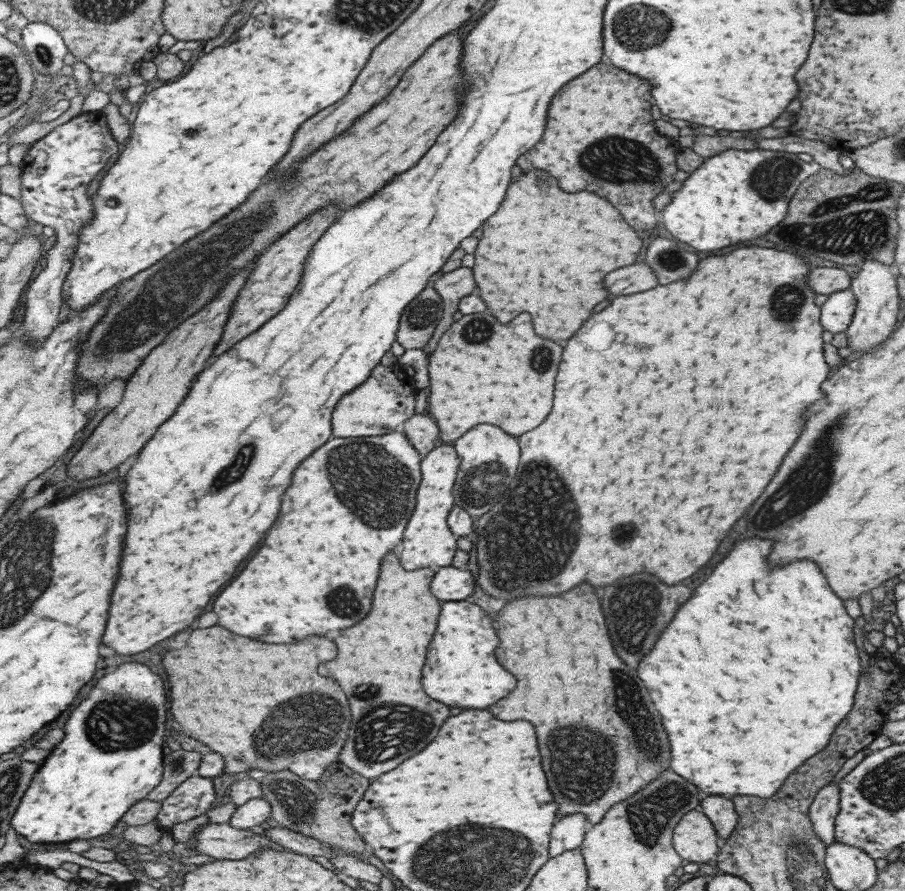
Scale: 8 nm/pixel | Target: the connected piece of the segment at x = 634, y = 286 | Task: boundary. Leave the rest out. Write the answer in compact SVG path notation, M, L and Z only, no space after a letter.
M631 264L631 266L613 270L613 272L605 274L605 290L611 296L649 290L657 284L657 280L649 268L650 266L645 266L645 264Z

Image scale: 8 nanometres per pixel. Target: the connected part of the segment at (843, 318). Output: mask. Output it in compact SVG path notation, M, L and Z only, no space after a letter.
M847 288L828 294L828 298L821 304L821 326L830 333L844 332L851 322L855 295Z

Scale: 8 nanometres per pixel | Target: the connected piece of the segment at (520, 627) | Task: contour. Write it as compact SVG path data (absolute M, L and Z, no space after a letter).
M589 584L575 586L573 590L551 598L515 598L513 602L505 602L495 620L499 624L497 634L501 634L501 650L497 650L497 658L501 658L505 670L517 674L517 680L523 684L517 684L517 690L513 690L509 698L501 698L501 702L489 710L501 720L527 720L537 726L537 738L541 738L541 766L554 801L559 804L557 817L583 814L586 821L595 824L605 816L613 802L631 796L641 786L656 779L660 772L669 769L669 744L661 718L649 700L645 684L615 656L603 624L599 598Z

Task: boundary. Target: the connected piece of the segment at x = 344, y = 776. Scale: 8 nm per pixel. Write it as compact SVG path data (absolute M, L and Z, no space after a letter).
M341 762L320 779L309 780L290 770L266 772L261 780L264 798L272 804L272 823L312 836L342 852L365 852L367 843L353 826L353 815L363 800L369 780Z

